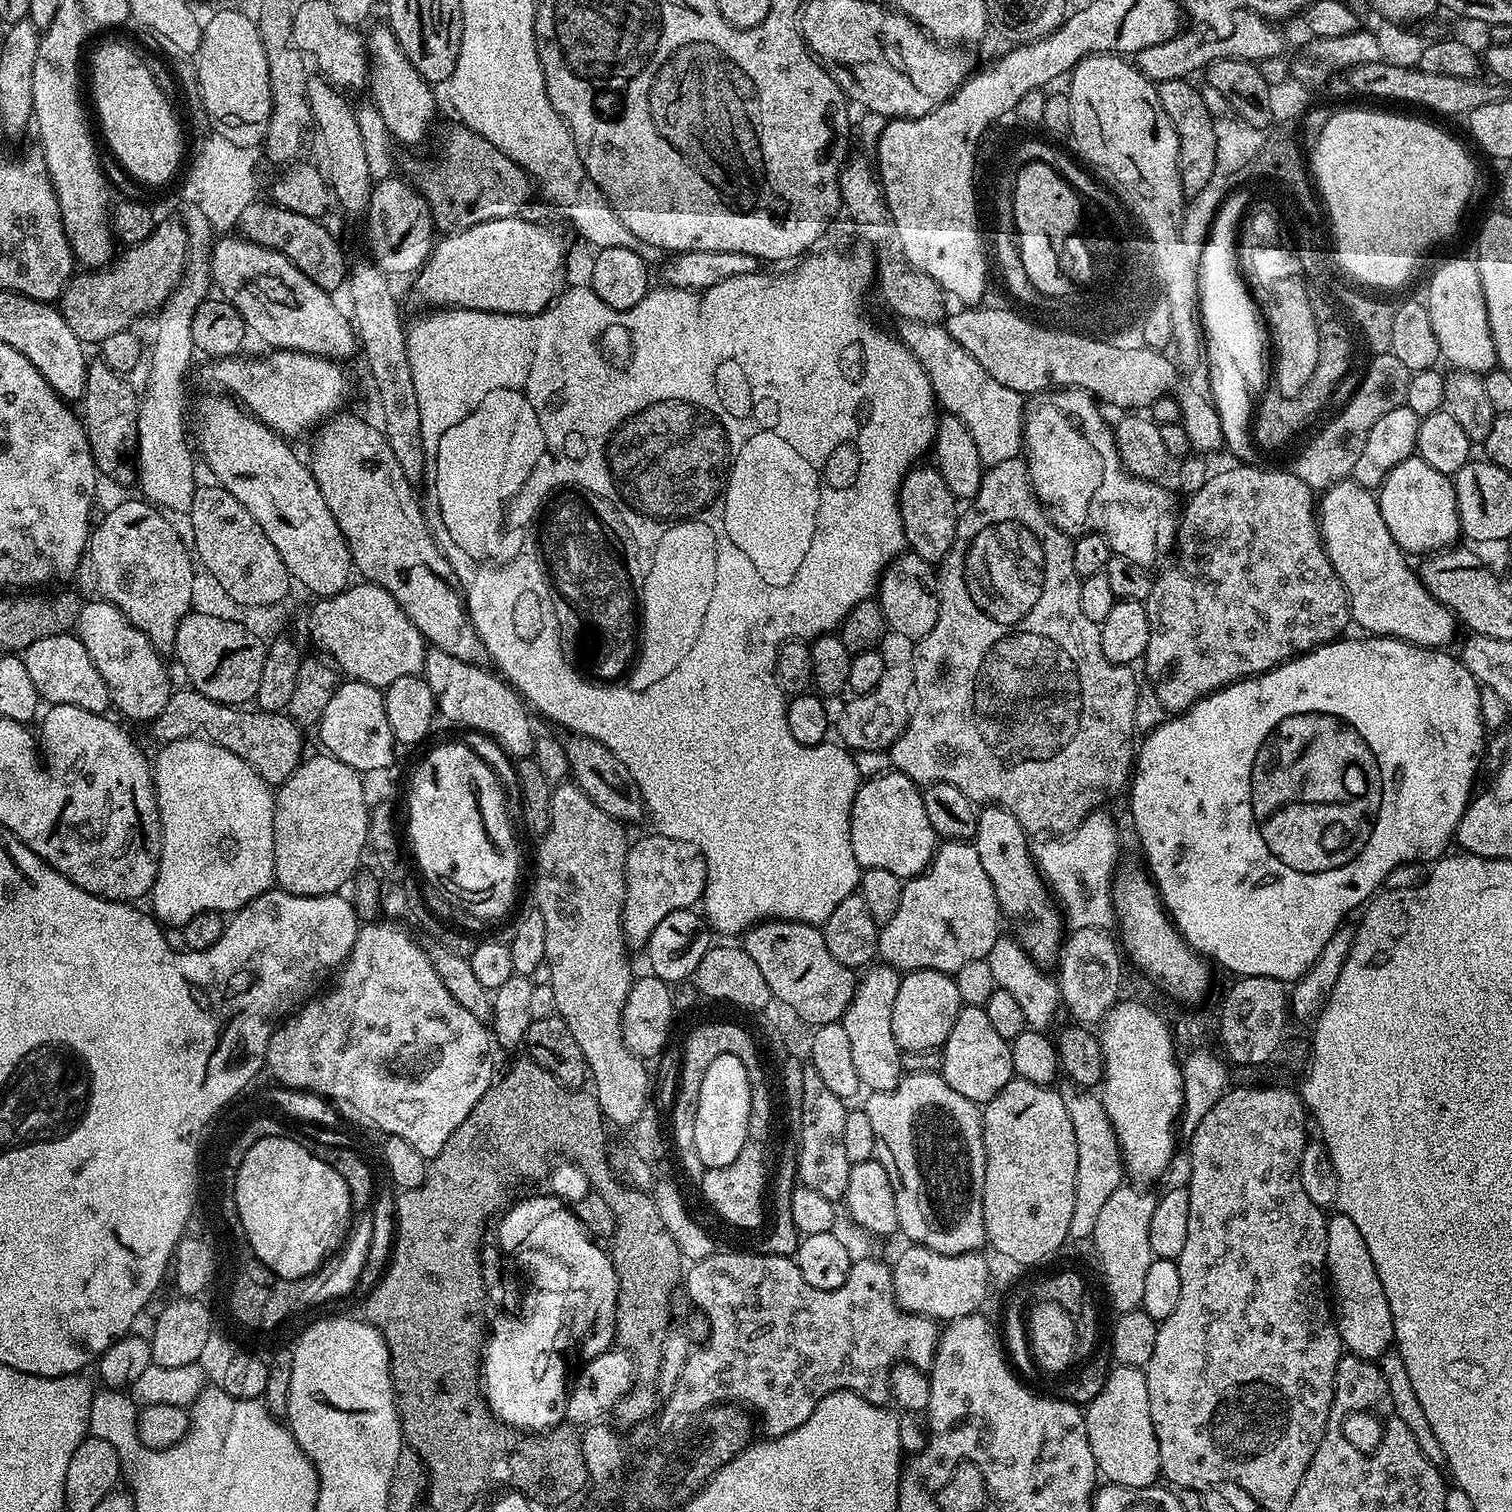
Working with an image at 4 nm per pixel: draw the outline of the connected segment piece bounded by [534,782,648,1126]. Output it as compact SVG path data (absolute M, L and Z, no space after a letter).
M575 782L557 783L553 787L552 801L550 802L550 826L538 840L540 849L536 852L536 900L534 900L534 907L539 910L542 919L546 922L546 954L544 959L548 980L552 983L552 1000L556 1003L555 1011L566 1022L570 1034L574 1034L574 1042L578 1042L578 1050L582 1050L584 1063L590 1073L590 1084L592 1080L593 1086L596 1087L594 1095L600 1112L609 1125L612 1125L615 1120L622 1120L622 1122L629 1120L636 1126L640 1124L640 1115L643 1114L644 1103L648 1100L648 1072L644 1069L645 1061L624 1045L624 1035L622 1034L622 1014L634 979L634 971L632 972L632 964L628 961L627 954L629 955L629 953L626 951L624 943L624 924L620 921L620 916L624 912L624 871L630 847L630 839L628 840L627 834L624 833L624 828L625 825L621 821L610 818L610 814L598 810L598 806L594 806L594 802L590 802L590 798L586 798L584 791Z

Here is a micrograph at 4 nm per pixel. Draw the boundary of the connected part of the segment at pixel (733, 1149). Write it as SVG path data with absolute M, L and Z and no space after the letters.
M722 1054L722 1058L714 1058L714 1063L706 1069L695 1123L695 1145L705 1169L730 1166L748 1141L748 1119L754 1103L752 1086L753 1081L746 1074L744 1062L734 1058L734 1054Z

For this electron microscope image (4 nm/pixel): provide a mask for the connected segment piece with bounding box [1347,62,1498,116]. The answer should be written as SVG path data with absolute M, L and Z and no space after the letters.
M1387 62L1358 65L1347 73L1348 84L1356 92L1369 92L1384 100L1405 100L1408 104L1421 104L1433 108L1444 116L1456 116L1459 112L1471 113L1472 109L1483 104L1495 104L1498 99L1497 85L1480 84L1476 80L1463 80L1447 76L1441 72L1423 72L1420 67L1403 68Z

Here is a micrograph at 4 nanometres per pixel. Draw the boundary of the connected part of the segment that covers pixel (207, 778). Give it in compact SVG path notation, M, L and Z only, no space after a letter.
M169 740L163 745L164 748L154 756L154 767L152 769L152 784L156 787L156 805L160 811L160 865L156 881L152 884L150 901L151 911L155 919L161 925L176 924L182 926L194 918L194 914L203 912L218 912L221 914L235 914L245 908L254 898L269 891L273 887L276 871L274 870L274 810L276 801L273 789L254 771L238 754L226 750L217 744L211 744L208 740Z

